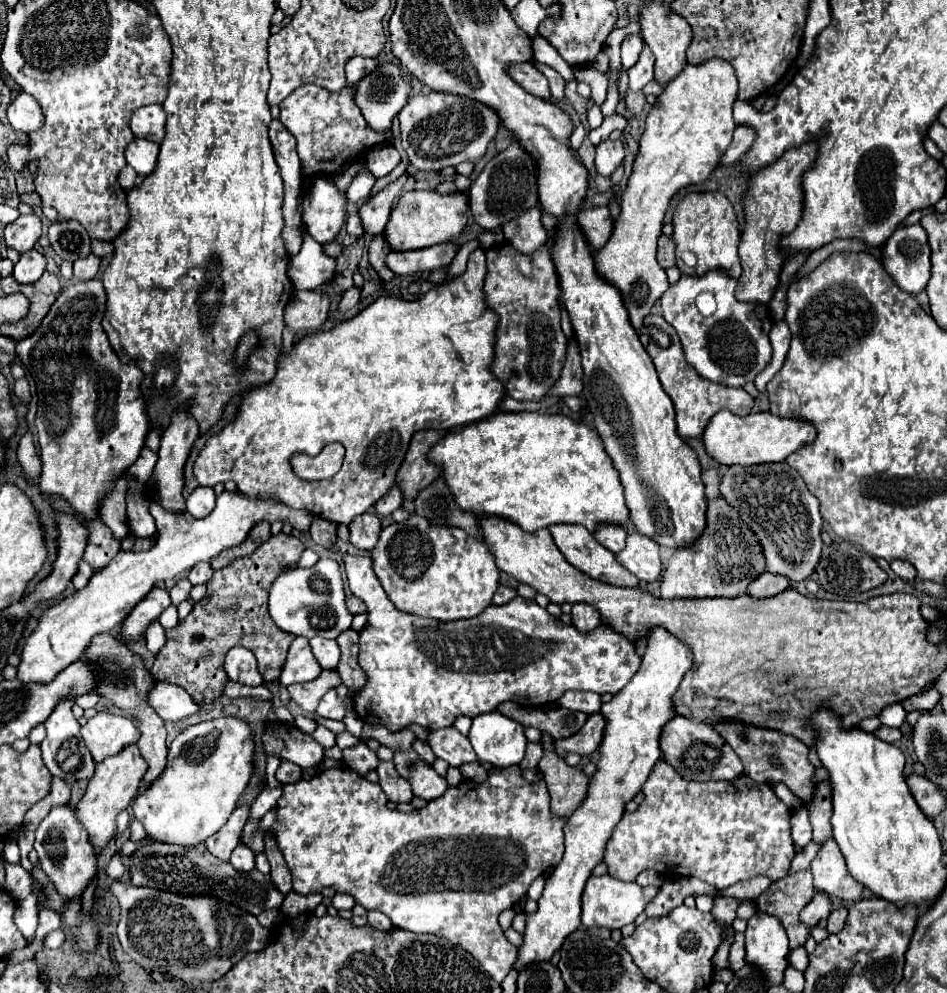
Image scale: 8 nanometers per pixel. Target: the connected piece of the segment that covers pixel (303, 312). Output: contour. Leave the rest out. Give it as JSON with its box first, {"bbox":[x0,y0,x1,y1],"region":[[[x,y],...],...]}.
{"bbox":[283,291,329,333],"region":[[[295,291],[285,307],[283,321],[295,333],[301,329],[319,329],[329,313],[329,297],[317,291]]]}

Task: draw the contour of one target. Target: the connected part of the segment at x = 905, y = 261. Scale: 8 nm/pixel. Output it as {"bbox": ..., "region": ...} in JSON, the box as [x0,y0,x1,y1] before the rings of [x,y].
{"bbox":[881,225,931,295],"region":[[[919,225],[899,227],[881,247],[881,253],[887,273],[903,291],[917,295],[927,287],[931,277],[931,251],[925,229]]]}

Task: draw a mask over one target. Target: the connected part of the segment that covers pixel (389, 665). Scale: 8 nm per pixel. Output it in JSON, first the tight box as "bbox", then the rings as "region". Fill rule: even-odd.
{"bbox":[343,555,641,731],"region":[[[343,555],[343,561],[345,561],[345,571],[347,571],[347,581],[349,581],[351,593],[355,597],[363,599],[365,605],[367,605],[367,625],[359,631],[359,665],[361,665],[363,673],[367,675],[367,683],[365,683],[365,687],[361,687],[359,691],[353,693],[355,711],[361,717],[361,721],[365,721],[365,723],[377,723],[377,725],[387,727],[389,731],[401,731],[407,725],[417,723],[417,725],[421,725],[421,727],[425,727],[429,731],[435,731],[435,729],[441,729],[441,727],[451,727],[459,715],[477,717],[481,713],[497,711],[497,707],[501,703],[505,703],[505,701],[513,701],[513,703],[519,703],[523,707],[541,707],[541,705],[555,703],[565,691],[577,691],[577,689],[579,691],[593,691],[593,693],[599,693],[599,695],[603,695],[603,693],[613,693],[615,695],[631,681],[631,677],[637,673],[637,669],[641,665],[641,657],[637,655],[637,647],[633,647],[633,643],[629,643],[629,639],[625,639],[621,633],[613,631],[611,627],[599,625],[597,629],[593,629],[589,633],[581,633],[577,627],[565,625],[561,619],[549,615],[535,601],[523,599],[519,595],[515,599],[511,599],[509,603],[505,603],[505,605],[499,605],[499,607],[497,605],[489,605],[481,615],[471,617],[471,619],[459,619],[459,621],[439,621],[439,619],[429,619],[429,617],[421,617],[421,615],[399,611],[389,601],[387,593],[383,591],[381,581],[377,579],[377,575],[373,571],[373,559],[369,555]],[[363,707],[367,709],[369,715],[373,715],[377,719],[363,719]]]}

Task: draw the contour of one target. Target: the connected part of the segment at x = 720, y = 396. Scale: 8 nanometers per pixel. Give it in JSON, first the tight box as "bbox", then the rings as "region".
{"bbox":[639,315,753,439],"region":[[[647,315],[643,329],[639,333],[639,341],[653,359],[653,365],[657,369],[659,381],[665,389],[665,393],[671,397],[675,405],[675,421],[677,421],[677,433],[683,439],[689,437],[701,437],[701,431],[705,429],[705,423],[721,409],[729,409],[735,415],[749,415],[753,409],[753,397],[745,389],[737,387],[725,387],[713,381],[703,379],[687,361],[679,343],[679,337],[675,329],[661,317],[661,315]]]}

